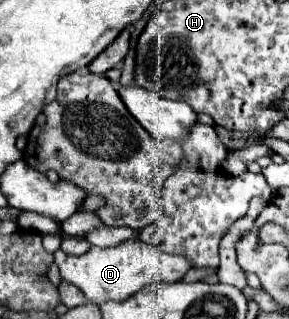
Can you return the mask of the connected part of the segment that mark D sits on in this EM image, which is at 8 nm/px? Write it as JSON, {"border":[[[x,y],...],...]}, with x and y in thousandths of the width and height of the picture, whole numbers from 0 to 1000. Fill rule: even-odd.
{"border":[[[443,749],[394,774],[311,774],[291,799],[256,806],[228,799],[221,787],[187,793],[187,818],[208,843],[208,862],[221,881],[263,893],[284,906],[284,918],[311,937],[311,950],[353,950],[374,937],[436,937],[484,912],[491,900],[519,887],[595,887],[623,881],[657,837],[644,812],[623,799],[574,799],[567,787],[547,787],[540,768],[505,762],[491,749]]]}

